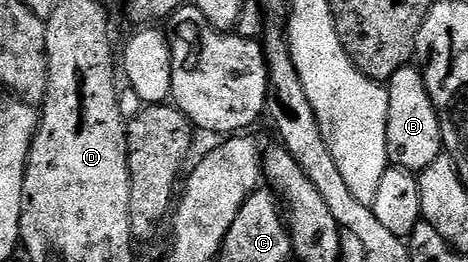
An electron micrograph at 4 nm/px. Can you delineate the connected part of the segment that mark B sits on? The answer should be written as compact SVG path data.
M408 66L397 70L385 84L389 94L387 115L387 159L394 167L416 174L425 170L429 162L444 155L441 126L437 110L429 98L429 90L418 67Z

